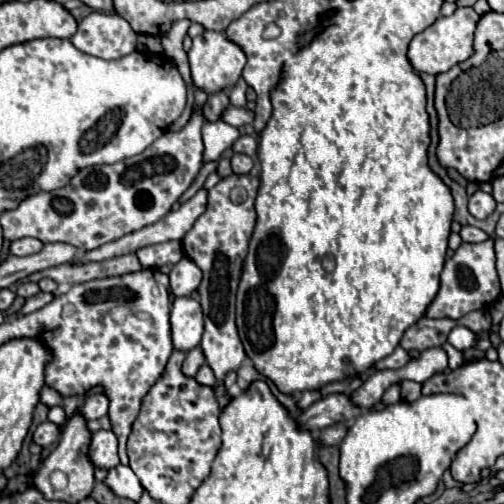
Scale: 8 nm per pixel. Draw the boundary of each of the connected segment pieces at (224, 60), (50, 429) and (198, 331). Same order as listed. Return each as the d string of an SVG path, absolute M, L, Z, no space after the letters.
M207 30L205 34L193 38L193 48L187 52L187 58L189 58L191 80L193 80L195 88L199 88L207 94L215 94L215 92L221 92L221 90L231 90L235 86L235 82L239 80L241 70L247 62L243 50L237 44L227 40L223 32L213 32L213 30Z
M43 422L37 426L37 430L33 432L33 442L39 444L41 448L47 448L51 444L55 444L59 440L59 426L53 422Z
M175 298L171 306L171 338L173 348L189 352L201 342L203 312L201 304L193 298Z

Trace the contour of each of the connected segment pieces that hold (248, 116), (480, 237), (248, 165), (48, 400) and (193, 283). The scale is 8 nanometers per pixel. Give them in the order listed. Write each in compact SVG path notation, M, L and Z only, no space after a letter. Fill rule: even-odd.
M229 106L225 112L223 112L223 118L227 124L231 126L243 126L243 124L251 124L253 122L253 112L247 110L247 108L235 108L235 106Z
M463 226L459 236L461 236L463 242L483 242L483 240L487 240L487 234L483 230L475 228L475 226Z
M233 154L231 168L235 174L249 174L253 168L253 160L247 154Z
M45 386L40 392L40 402L48 407L53 407L61 405L63 403L63 397L56 390L53 390L53 388Z
M183 258L171 268L169 280L175 296L191 296L201 282L201 270L197 268L197 264L193 264L193 260Z

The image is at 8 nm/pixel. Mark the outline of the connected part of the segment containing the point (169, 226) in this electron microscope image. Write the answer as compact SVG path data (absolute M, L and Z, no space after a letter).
M199 190L191 200L187 200L185 204L181 204L177 210L171 210L165 218L161 218L159 222L151 224L151 226L145 226L143 230L137 230L137 232L131 232L131 234L125 234L123 238L115 240L115 242L109 242L109 244L103 244L101 248L95 248L95 250L89 250L85 252L83 258L75 260L75 264L85 264L85 262L101 262L101 260L107 260L107 258L115 258L115 256L123 256L123 254L129 254L129 252L137 252L139 248L145 248L145 246L151 246L151 244L161 244L161 242L167 242L167 240L181 240L189 228L195 224L195 220L205 212L207 208L207 190Z

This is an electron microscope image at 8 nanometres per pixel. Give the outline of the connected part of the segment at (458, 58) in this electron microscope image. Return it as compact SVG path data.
M457 8L451 16L439 16L429 28L413 36L409 44L409 62L417 72L441 74L453 68L455 64L467 60L473 54L473 32L477 26L479 14L473 8Z

